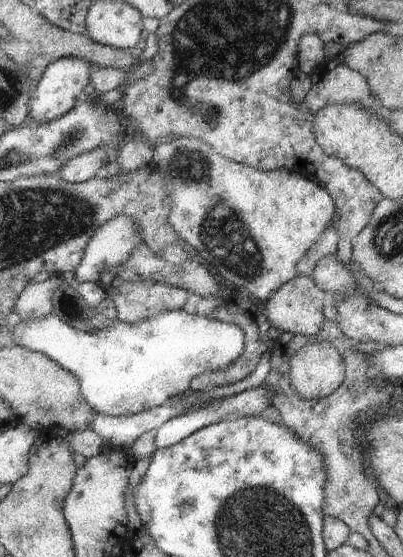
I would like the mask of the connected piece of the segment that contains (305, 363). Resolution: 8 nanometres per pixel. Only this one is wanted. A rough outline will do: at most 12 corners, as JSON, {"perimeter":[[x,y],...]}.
{"perimeter":[[319,340],[290,361],[293,392],[325,401],[348,368],[332,343]]}

